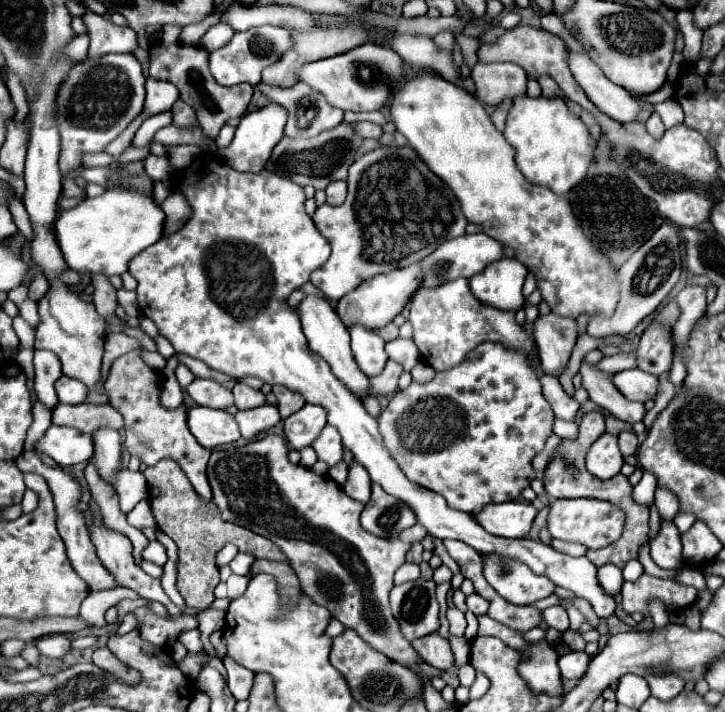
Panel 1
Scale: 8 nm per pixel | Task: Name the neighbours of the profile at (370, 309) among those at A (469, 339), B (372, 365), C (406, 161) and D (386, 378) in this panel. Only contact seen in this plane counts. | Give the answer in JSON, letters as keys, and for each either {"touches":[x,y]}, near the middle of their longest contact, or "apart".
{"A":{"touches":[409,299]},"B":{"touches":[363,326]},"C":{"touches":[371,278]},"D":"apart"}

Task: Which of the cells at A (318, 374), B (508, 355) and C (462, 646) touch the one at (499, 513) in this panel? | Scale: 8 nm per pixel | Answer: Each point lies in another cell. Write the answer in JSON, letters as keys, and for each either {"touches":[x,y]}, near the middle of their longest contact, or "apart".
{"A":{"touches":[496,534]},"B":{"touches":[497,502]},"C":"apart"}

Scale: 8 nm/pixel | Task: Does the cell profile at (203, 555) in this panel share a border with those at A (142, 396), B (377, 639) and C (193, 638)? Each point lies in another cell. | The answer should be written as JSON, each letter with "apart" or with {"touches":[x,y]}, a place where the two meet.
{"A":{"touches":[185,475]},"B":{"touches":[220,513]},"C":"apart"}

